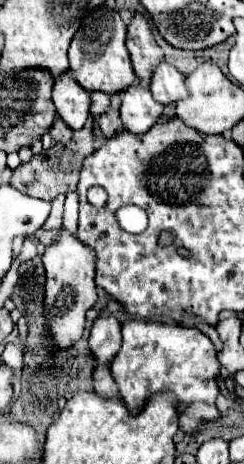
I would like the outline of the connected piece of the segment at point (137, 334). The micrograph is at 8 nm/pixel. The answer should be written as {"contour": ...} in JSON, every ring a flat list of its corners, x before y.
{"contour":[[135,321,123,323,123,347,111,361,111,373,119,385,119,395,127,407,137,413,149,395,173,391,179,403,179,427,193,433,201,421,217,419,215,399,219,395,215,379,219,377,219,361,211,339,199,329,185,329,177,323]]}

